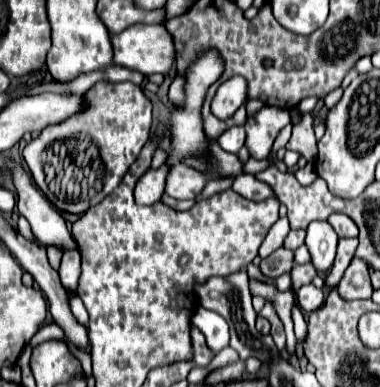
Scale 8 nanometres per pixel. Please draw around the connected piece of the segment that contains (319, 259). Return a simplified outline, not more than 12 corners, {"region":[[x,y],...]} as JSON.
{"region":[[328,221],[308,225],[306,247],[318,273],[332,267],[338,235]]}

